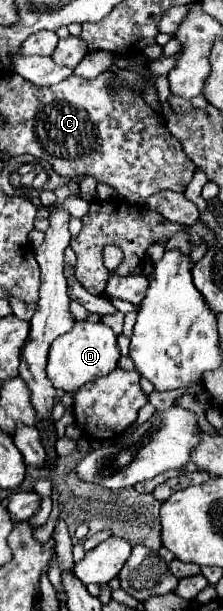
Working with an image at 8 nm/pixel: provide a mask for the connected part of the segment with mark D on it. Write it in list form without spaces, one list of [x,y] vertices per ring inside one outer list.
[[[91,321],[75,323],[71,331],[67,331],[65,335],[57,337],[51,343],[47,377],[51,379],[55,389],[75,393],[85,383],[95,381],[95,379],[111,373],[113,367],[117,367],[119,357],[121,357],[121,353],[119,353],[119,347],[117,347],[117,335],[113,335],[107,325],[91,323]]]

